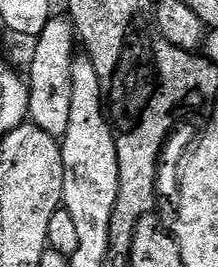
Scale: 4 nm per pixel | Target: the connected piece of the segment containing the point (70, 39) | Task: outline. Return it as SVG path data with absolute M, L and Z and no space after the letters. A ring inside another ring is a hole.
M52 17L44 31L34 40L35 52L31 55L31 79L29 78L30 122L56 137L66 136L69 129L69 113L73 113L73 65L77 58L77 32L70 18Z

